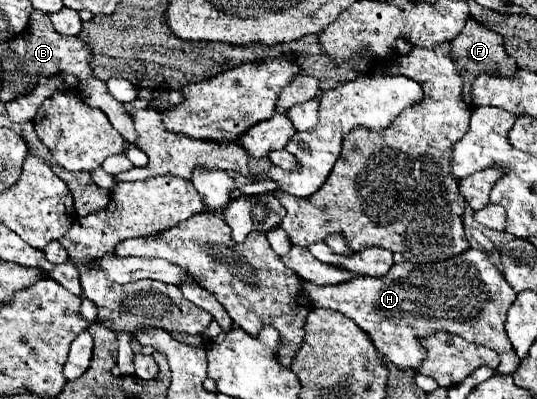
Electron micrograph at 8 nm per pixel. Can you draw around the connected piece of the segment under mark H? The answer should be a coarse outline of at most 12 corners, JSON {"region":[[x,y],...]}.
{"region":[[481,250],[315,288],[397,368],[449,332],[519,356],[505,334],[517,292]]}

